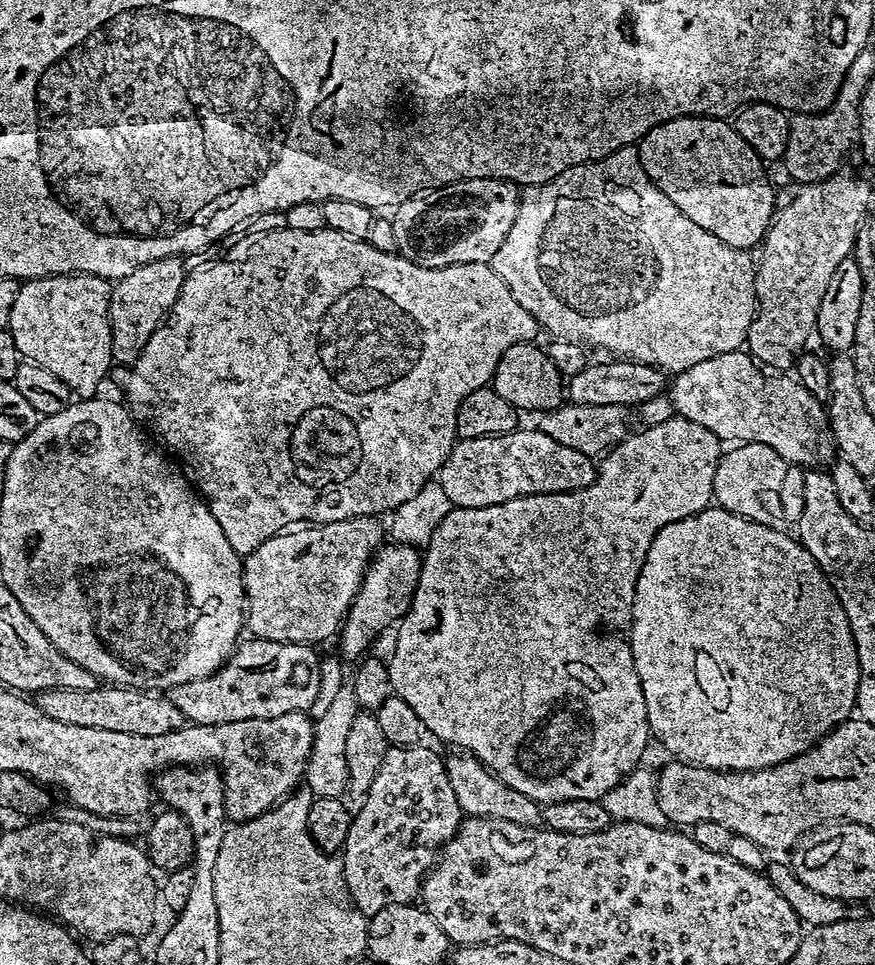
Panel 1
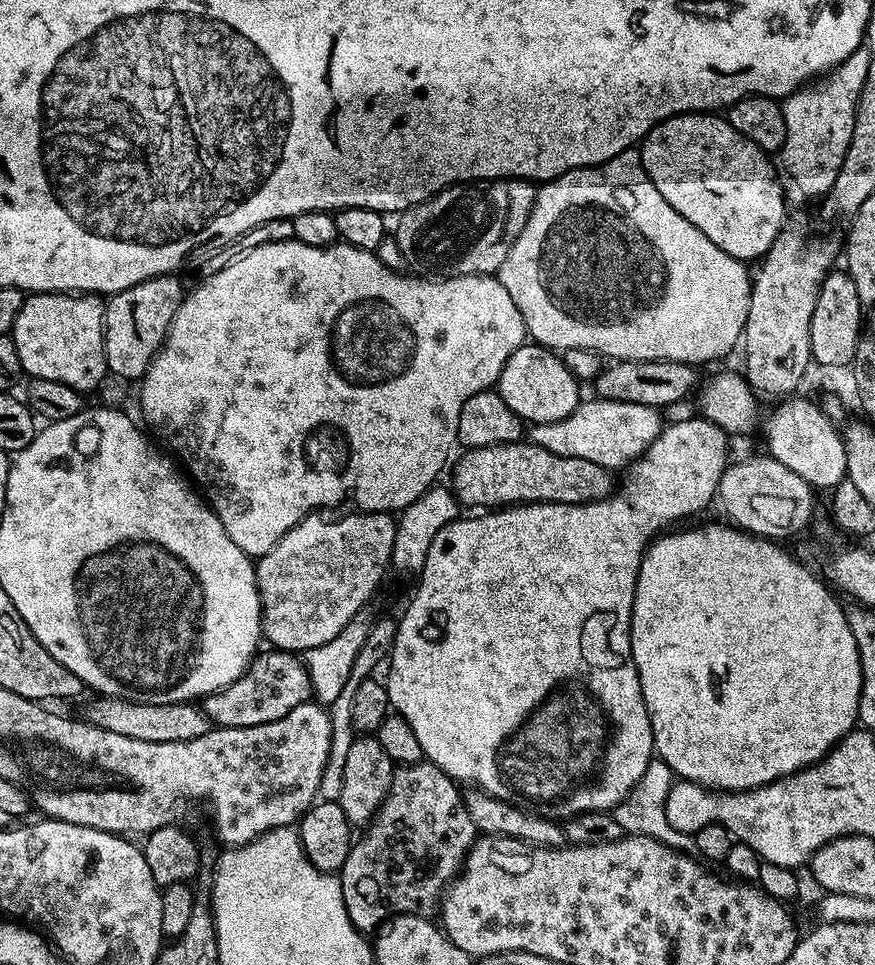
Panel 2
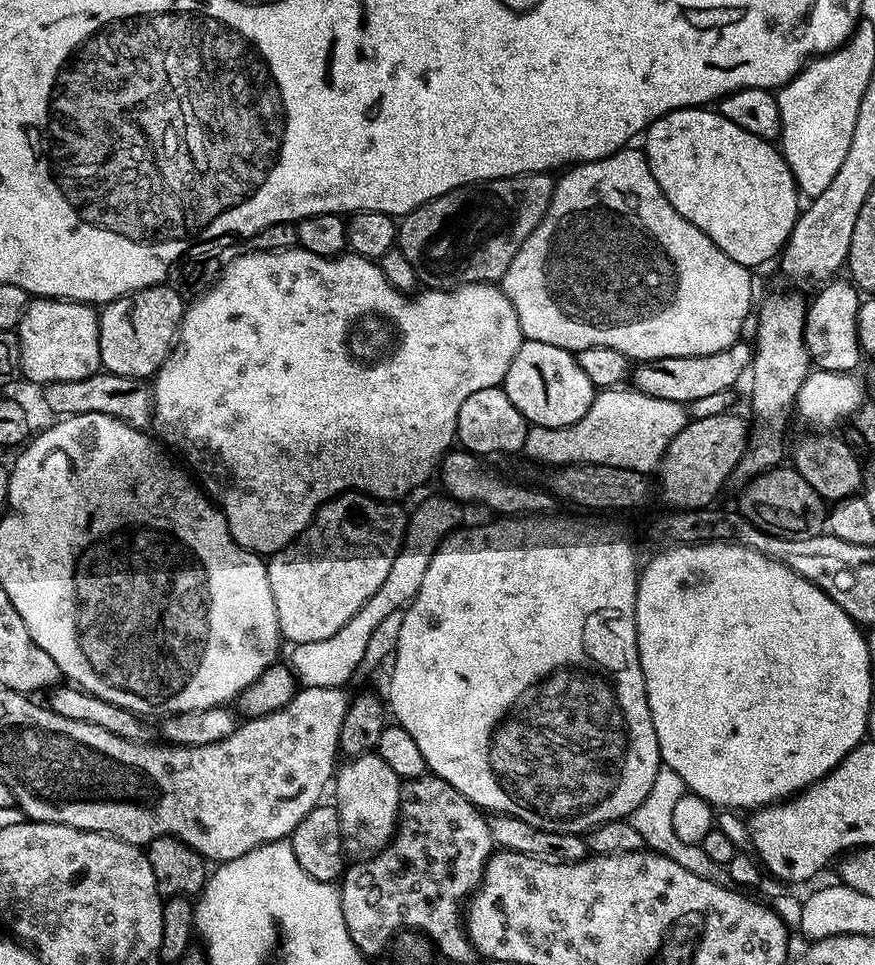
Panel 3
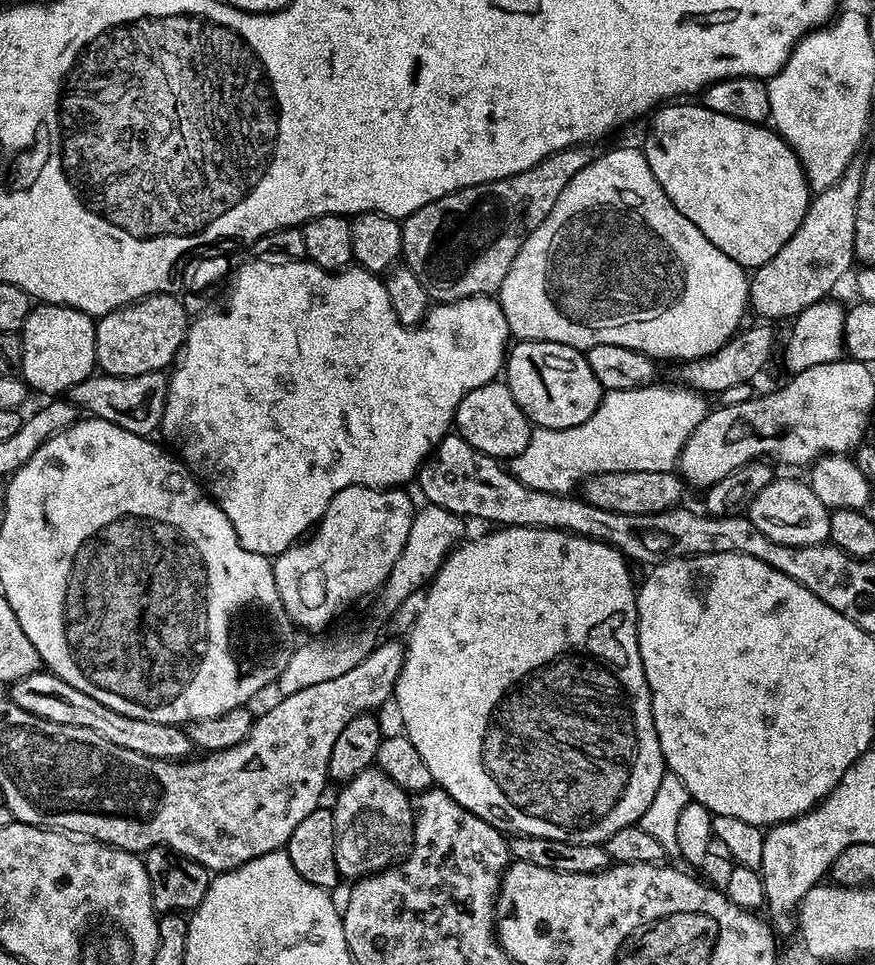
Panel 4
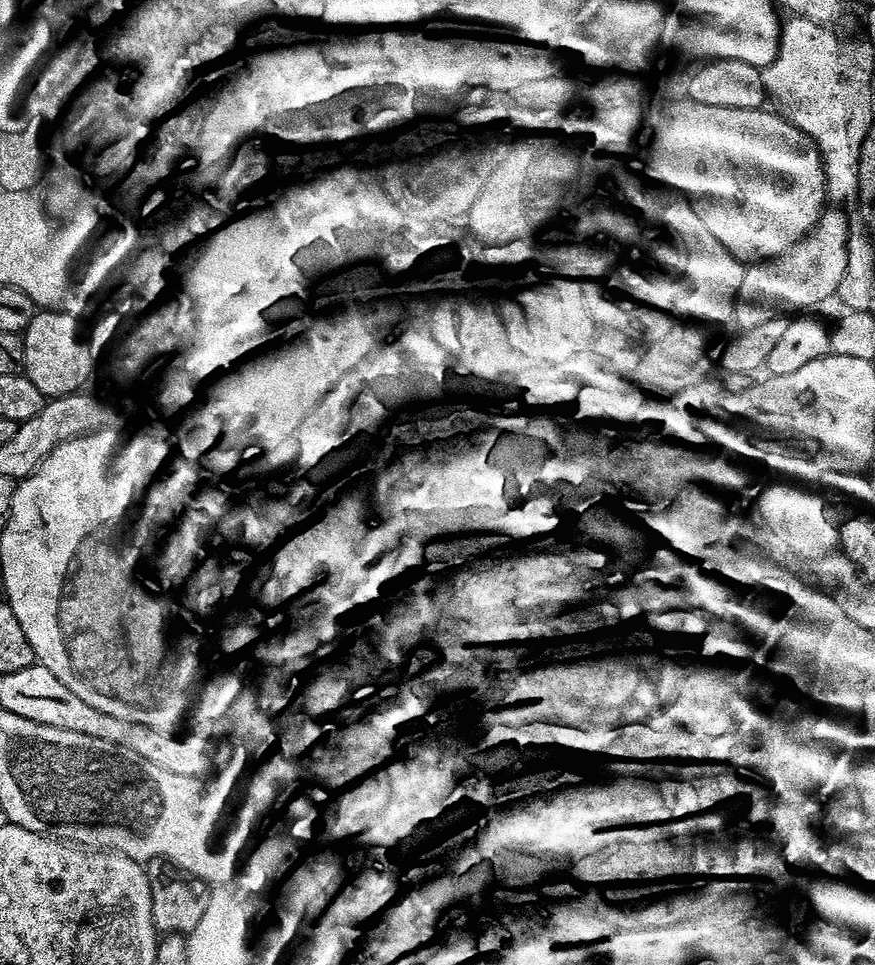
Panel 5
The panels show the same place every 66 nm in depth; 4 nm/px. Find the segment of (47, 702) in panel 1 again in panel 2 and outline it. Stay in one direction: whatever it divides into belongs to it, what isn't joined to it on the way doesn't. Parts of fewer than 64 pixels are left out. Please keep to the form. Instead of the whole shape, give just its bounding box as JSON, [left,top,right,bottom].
[82,696,214,742]

